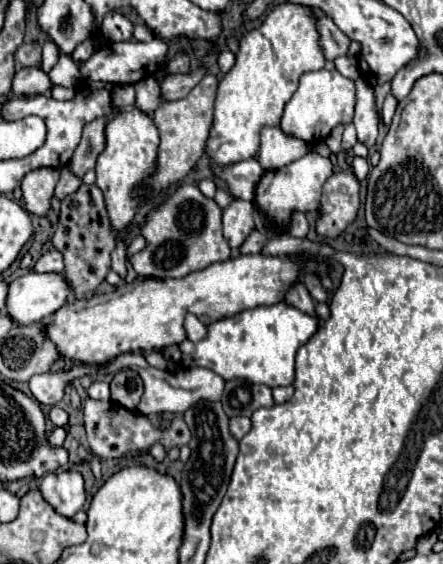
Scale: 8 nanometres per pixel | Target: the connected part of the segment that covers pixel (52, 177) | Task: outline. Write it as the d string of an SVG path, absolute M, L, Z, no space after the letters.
M55 168L33 170L23 178L21 190L23 190L25 208L29 214L47 216L51 208L51 198L53 198L57 178L59 178L59 170Z

